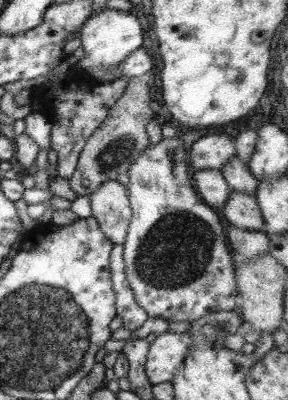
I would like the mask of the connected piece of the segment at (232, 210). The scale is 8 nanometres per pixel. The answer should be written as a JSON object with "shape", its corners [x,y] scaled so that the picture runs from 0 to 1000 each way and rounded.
{"shape":[[[795,475],[781,515],[767,520],[767,548],[823,575],[906,575],[913,545],[882,490]]]}

